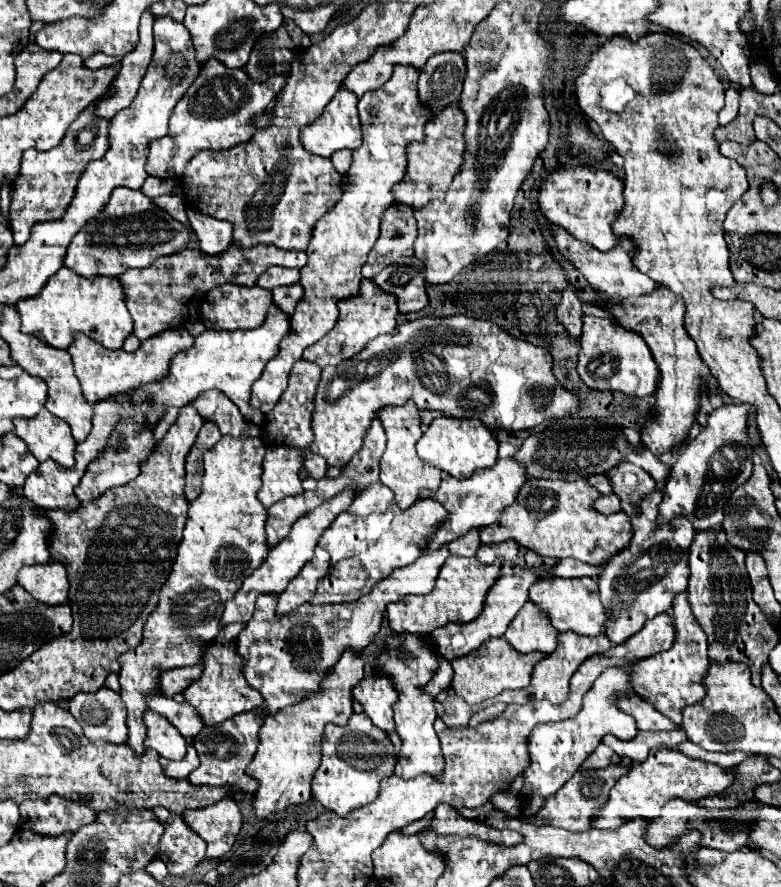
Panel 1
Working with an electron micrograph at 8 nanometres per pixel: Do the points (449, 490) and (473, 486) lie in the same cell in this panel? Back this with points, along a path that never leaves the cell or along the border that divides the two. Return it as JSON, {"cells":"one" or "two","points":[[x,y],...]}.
{"cells":"one","points":[[461,490]]}

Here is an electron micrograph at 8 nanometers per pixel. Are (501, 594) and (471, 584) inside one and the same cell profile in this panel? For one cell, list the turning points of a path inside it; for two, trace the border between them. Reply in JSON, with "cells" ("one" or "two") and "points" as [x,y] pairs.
{"cells":"two","points":[[430,635],[435,629],[448,623],[463,625],[476,619],[484,610],[484,603],[488,593],[501,575]]}

